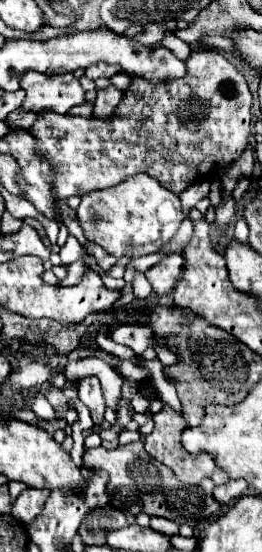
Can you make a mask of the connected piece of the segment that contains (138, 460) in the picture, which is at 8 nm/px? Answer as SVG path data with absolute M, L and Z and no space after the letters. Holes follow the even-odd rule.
M141 440L127 446L119 446L115 450L105 450L103 446L85 450L83 462L85 468L103 468L109 472L109 494L111 494L109 504L121 510L123 514L135 516L139 512L145 512L149 516L161 516L175 520L179 525L187 524L194 527L198 520L205 520L221 510L221 504L213 496L207 496L201 486L187 488L187 484L183 484L181 480L177 480L177 476L173 476L171 468L153 460L145 452ZM127 494L137 494L137 498L133 500L133 496Z

